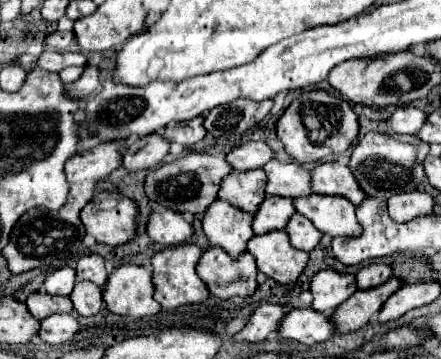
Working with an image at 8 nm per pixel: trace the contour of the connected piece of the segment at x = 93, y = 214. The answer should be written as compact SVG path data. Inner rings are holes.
M102 191L80 211L80 219L86 233L102 245L118 247L136 239L138 207L122 193Z

